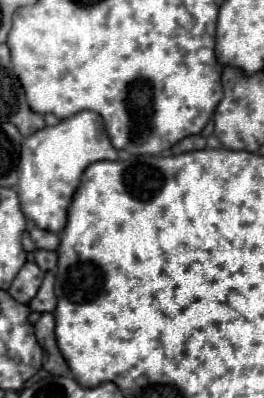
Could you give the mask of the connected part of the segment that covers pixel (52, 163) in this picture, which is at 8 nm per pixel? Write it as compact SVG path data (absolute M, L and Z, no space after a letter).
M78 112L76 116L70 116L56 126L46 126L32 136L28 136L22 144L22 154L20 154L20 182L18 182L18 198L22 212L26 218L30 218L38 228L50 230L50 232L62 232L64 224L68 220L68 206L72 202L72 196L80 184L80 176L84 168L96 160L116 160L118 152L112 148L106 132L104 132L104 122L96 112Z

